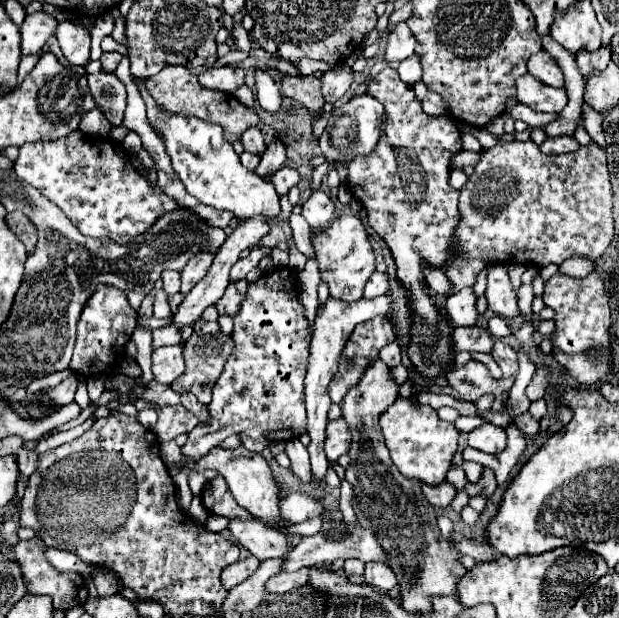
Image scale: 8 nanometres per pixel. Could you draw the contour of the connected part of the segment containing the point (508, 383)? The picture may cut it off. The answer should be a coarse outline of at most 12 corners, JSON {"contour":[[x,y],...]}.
{"contour":[[470,359],[446,373],[464,401],[510,391],[514,377],[496,381],[488,367]]}

